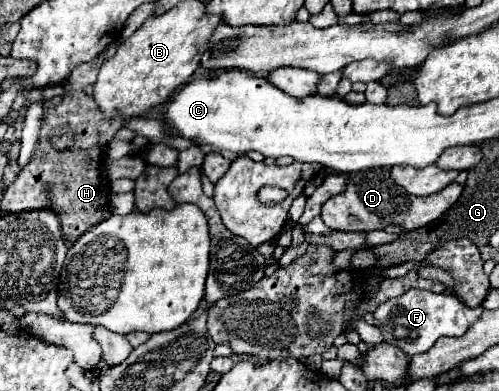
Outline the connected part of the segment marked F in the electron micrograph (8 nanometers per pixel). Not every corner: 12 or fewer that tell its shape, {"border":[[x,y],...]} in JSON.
{"border":[[426,290],[378,306],[388,344],[408,356],[462,336],[482,314]]}

